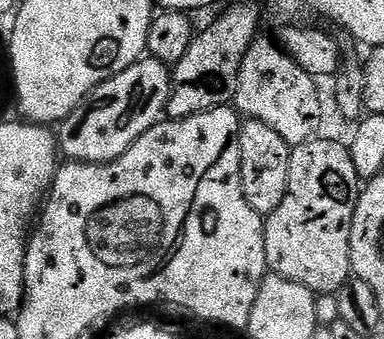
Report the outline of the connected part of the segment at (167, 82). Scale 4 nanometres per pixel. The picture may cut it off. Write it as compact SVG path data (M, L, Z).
M142 56L138 62L131 64L123 72L111 76L111 80L100 82L87 99L83 112L72 120L66 121L59 130L59 150L66 159L75 162L113 162L123 156L146 134L152 126L166 117L169 109L169 97L173 92L173 76L170 67L152 56Z

